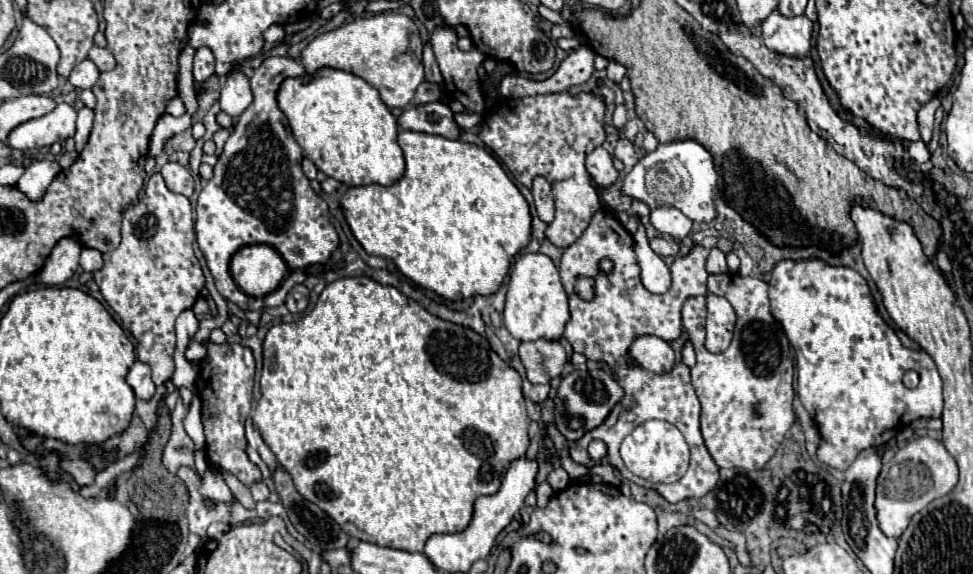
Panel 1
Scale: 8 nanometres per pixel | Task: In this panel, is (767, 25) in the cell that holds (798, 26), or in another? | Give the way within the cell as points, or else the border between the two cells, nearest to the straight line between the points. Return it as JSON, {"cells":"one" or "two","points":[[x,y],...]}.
{"cells":"one","points":[[774,21]]}

